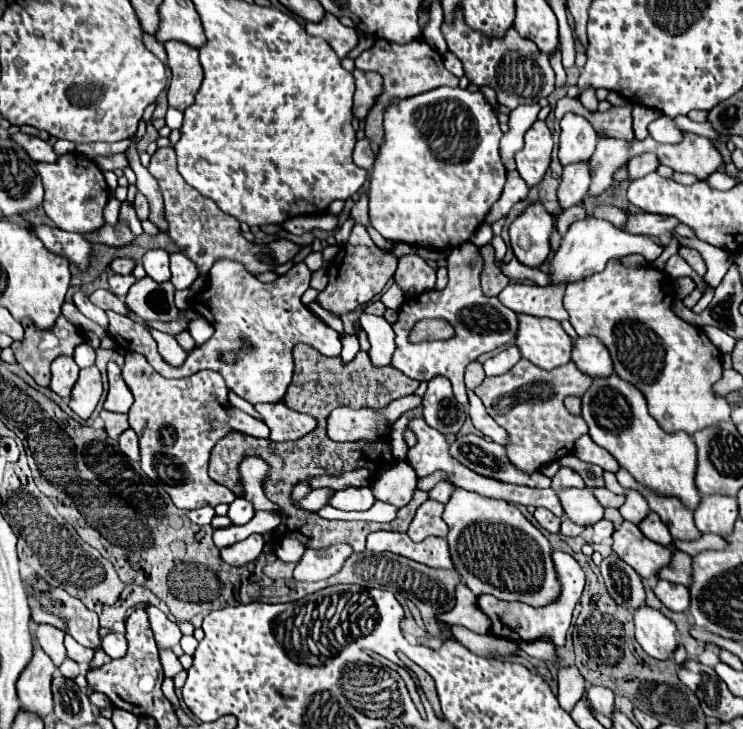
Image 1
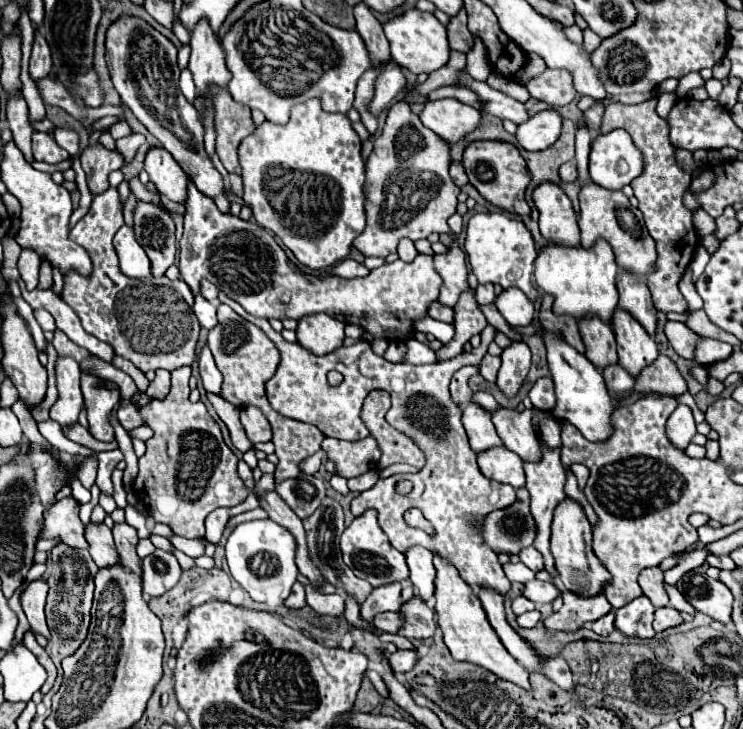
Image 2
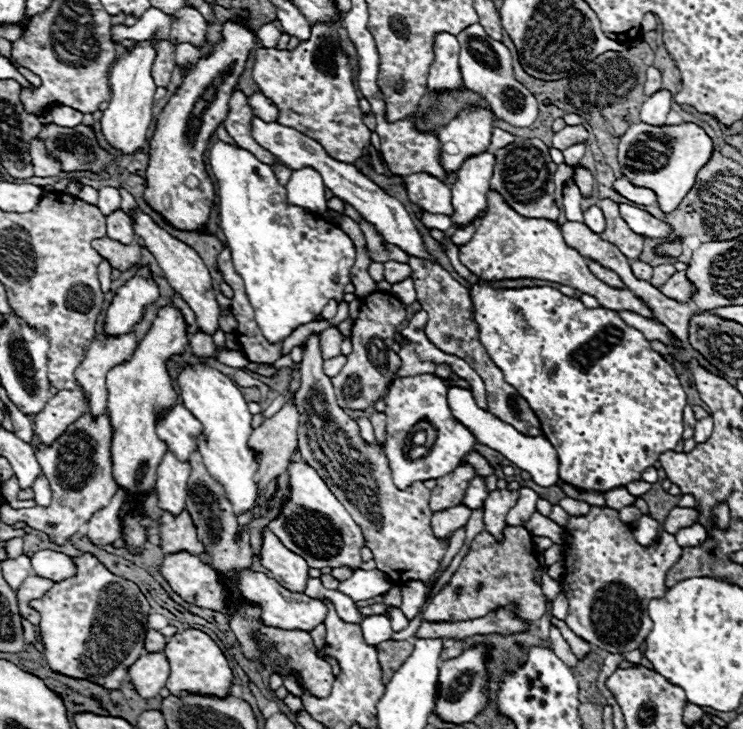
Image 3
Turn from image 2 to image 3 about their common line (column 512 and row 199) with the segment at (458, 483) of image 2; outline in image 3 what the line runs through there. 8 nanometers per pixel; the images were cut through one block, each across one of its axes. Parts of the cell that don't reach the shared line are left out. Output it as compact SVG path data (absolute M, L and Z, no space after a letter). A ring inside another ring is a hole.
M492 190L488 192L488 212L486 216L478 222L476 232L472 240L460 248L460 262L472 270L476 276L484 280L502 280L502 278L540 278L540 280L550 280L558 282L564 286L572 286L580 290L582 294L594 296L600 306L612 308L612 310L630 310L636 314L646 314L646 318L656 320L650 310L642 304L642 300L634 298L630 290L616 290L610 288L608 284L600 282L586 264L586 258L570 248L556 224L538 220L538 218L522 218L506 202L502 202L500 194L494 194Z

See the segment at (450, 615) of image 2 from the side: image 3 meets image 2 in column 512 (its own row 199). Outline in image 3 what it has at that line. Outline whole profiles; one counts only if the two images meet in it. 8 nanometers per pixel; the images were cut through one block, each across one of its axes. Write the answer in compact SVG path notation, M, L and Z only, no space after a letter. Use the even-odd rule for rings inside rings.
M646 122L632 124L618 144L618 162L622 172L636 186L646 186L658 194L658 206L662 212L672 212L690 192L696 182L696 174L712 158L712 138L694 122L682 122L676 126L652 126Z

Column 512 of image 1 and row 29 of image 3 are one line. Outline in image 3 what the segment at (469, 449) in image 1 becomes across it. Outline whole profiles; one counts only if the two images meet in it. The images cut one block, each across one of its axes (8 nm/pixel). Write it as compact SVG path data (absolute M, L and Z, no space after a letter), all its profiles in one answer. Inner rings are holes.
M480 24L468 26L456 38L458 38L458 42L462 42L462 46L460 46L460 70L462 70L462 80L466 82L466 86L470 90L474 90L476 94L480 94L484 100L488 100L494 114L498 118L502 118L504 122L508 122L516 128L532 126L538 118L538 102L536 102L534 94L522 82L516 80L514 70L512 70L510 50L504 44L494 42L484 32L484 28Z

